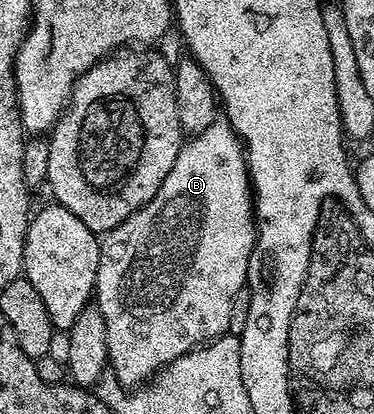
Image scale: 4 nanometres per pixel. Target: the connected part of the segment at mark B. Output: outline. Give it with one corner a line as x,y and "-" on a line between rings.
216,121
199,135
190,136
179,148
177,161
173,161
173,169
169,169
169,177
161,181
161,189
157,189
154,197
137,213
133,213
121,225
106,232
99,239
99,264
97,265
97,281
94,298
105,317
105,333
107,334
107,361
110,374
125,389
135,389
155,378
164,367
168,367
177,357
196,350
208,341
214,341
229,331
229,313
233,299
239,291
244,290
249,269
249,257
255,244
255,205
251,189
251,176
247,174
247,156
238,135
226,121

